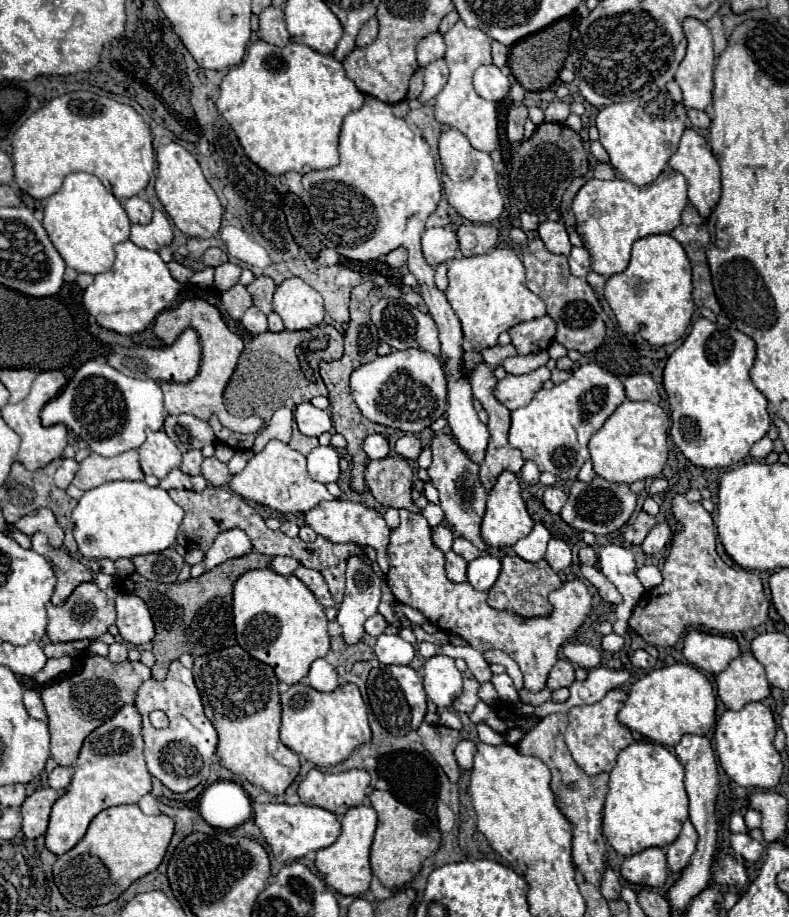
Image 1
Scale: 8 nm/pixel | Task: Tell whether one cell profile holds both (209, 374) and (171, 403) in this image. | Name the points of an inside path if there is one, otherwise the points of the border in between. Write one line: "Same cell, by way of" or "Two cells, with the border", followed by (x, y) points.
Same cell, by way of (181, 390)

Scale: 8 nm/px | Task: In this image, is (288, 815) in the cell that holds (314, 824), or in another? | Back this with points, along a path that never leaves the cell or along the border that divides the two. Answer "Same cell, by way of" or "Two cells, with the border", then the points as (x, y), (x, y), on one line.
Same cell, by way of (303, 815)

